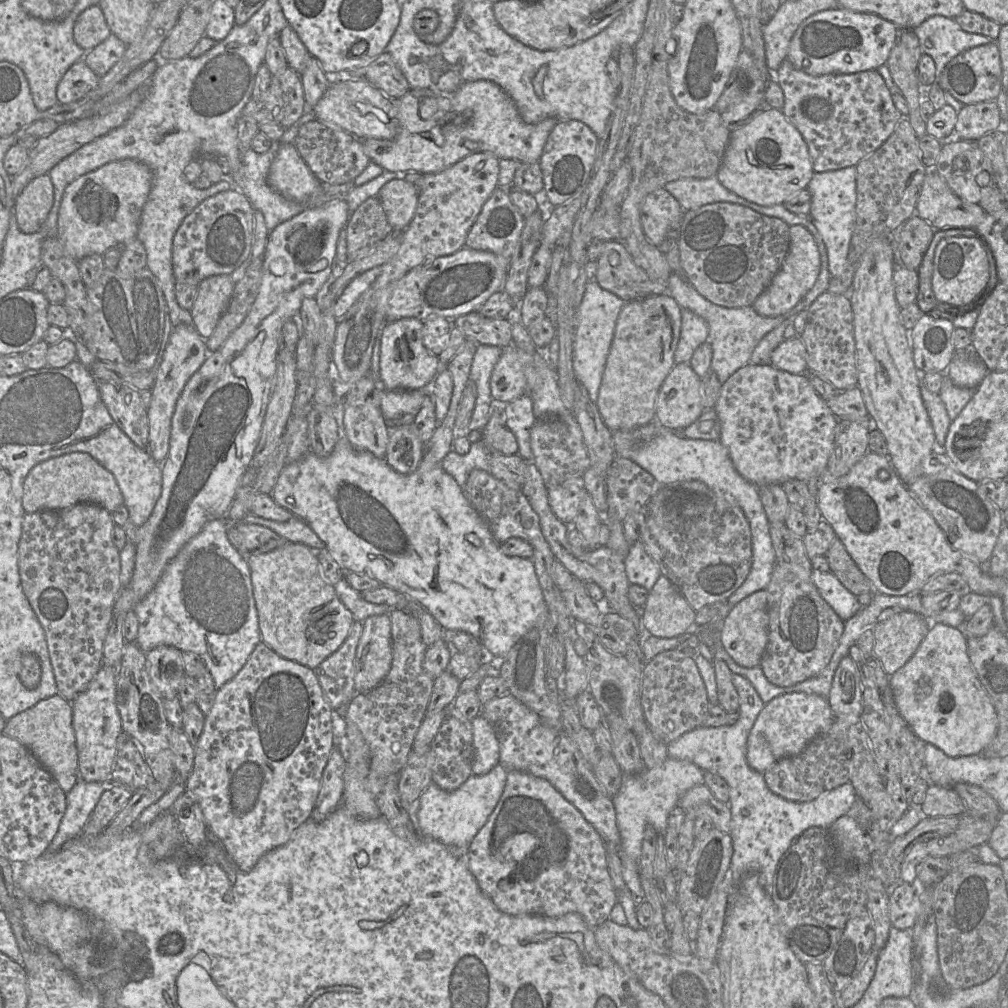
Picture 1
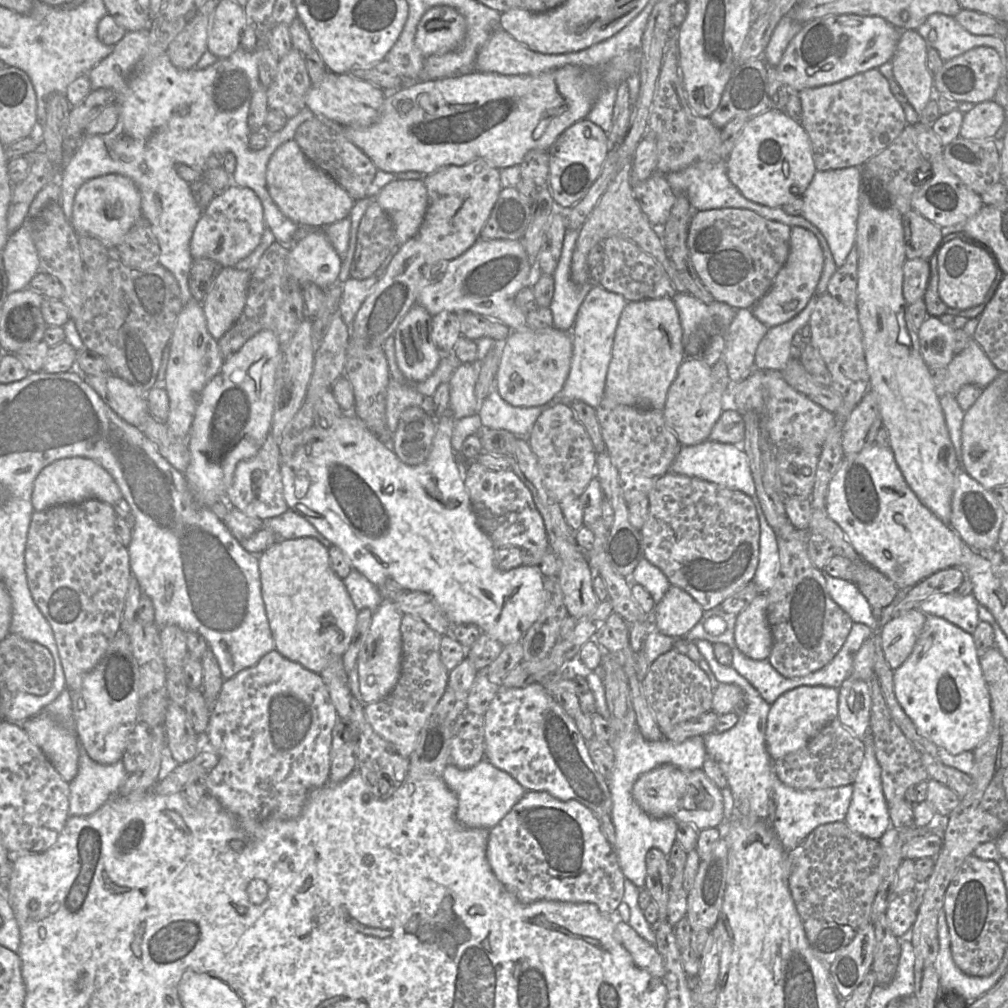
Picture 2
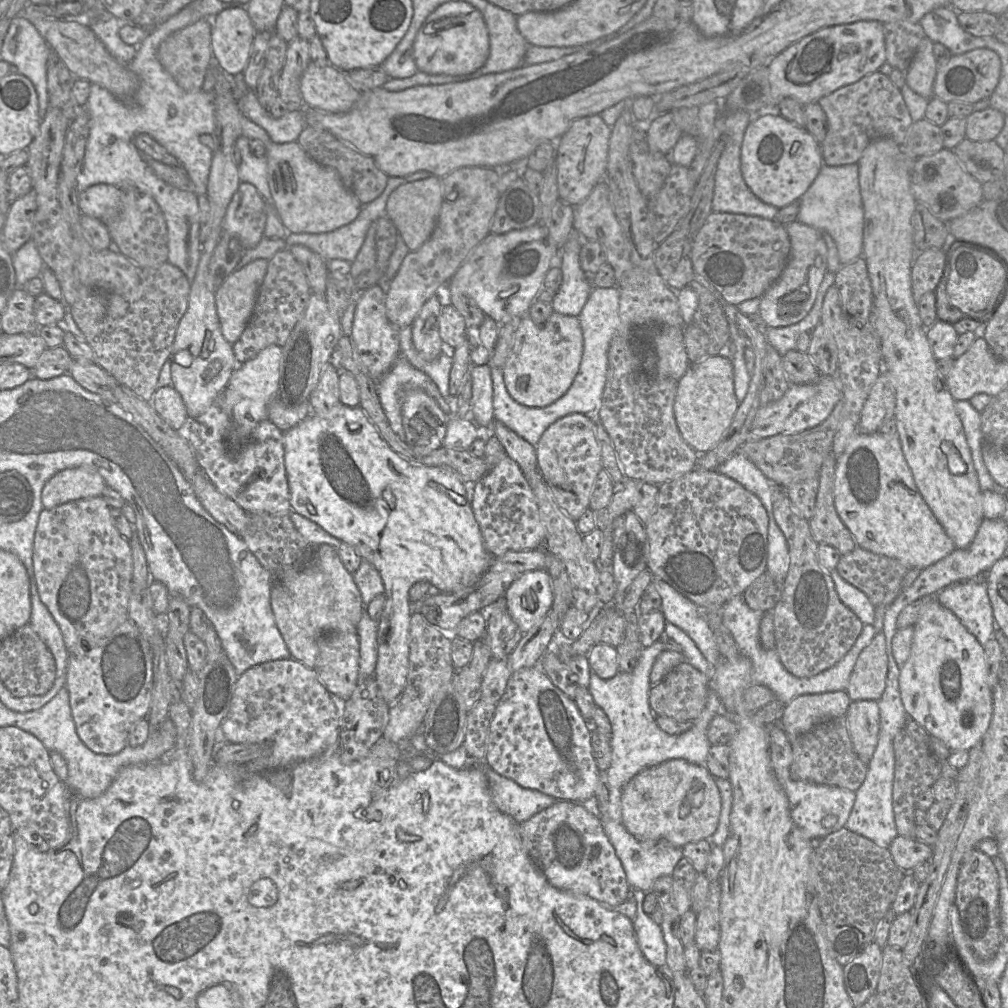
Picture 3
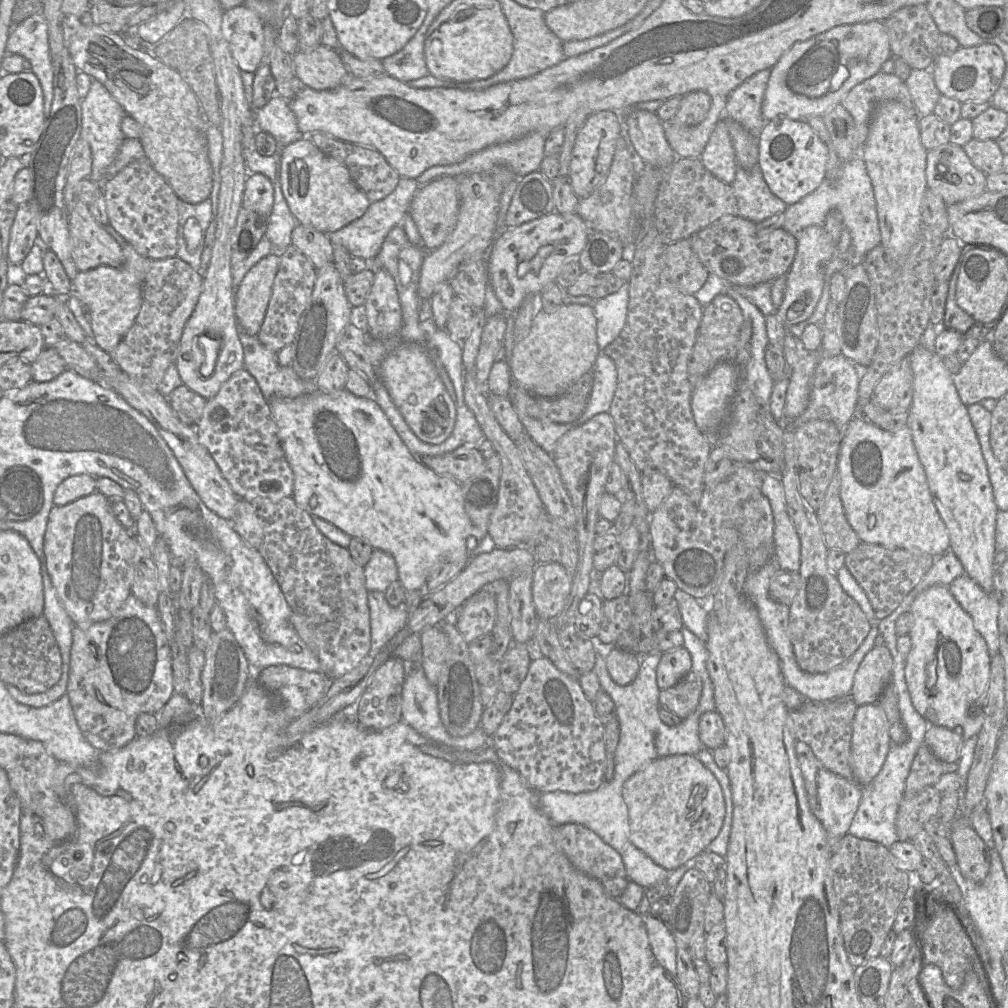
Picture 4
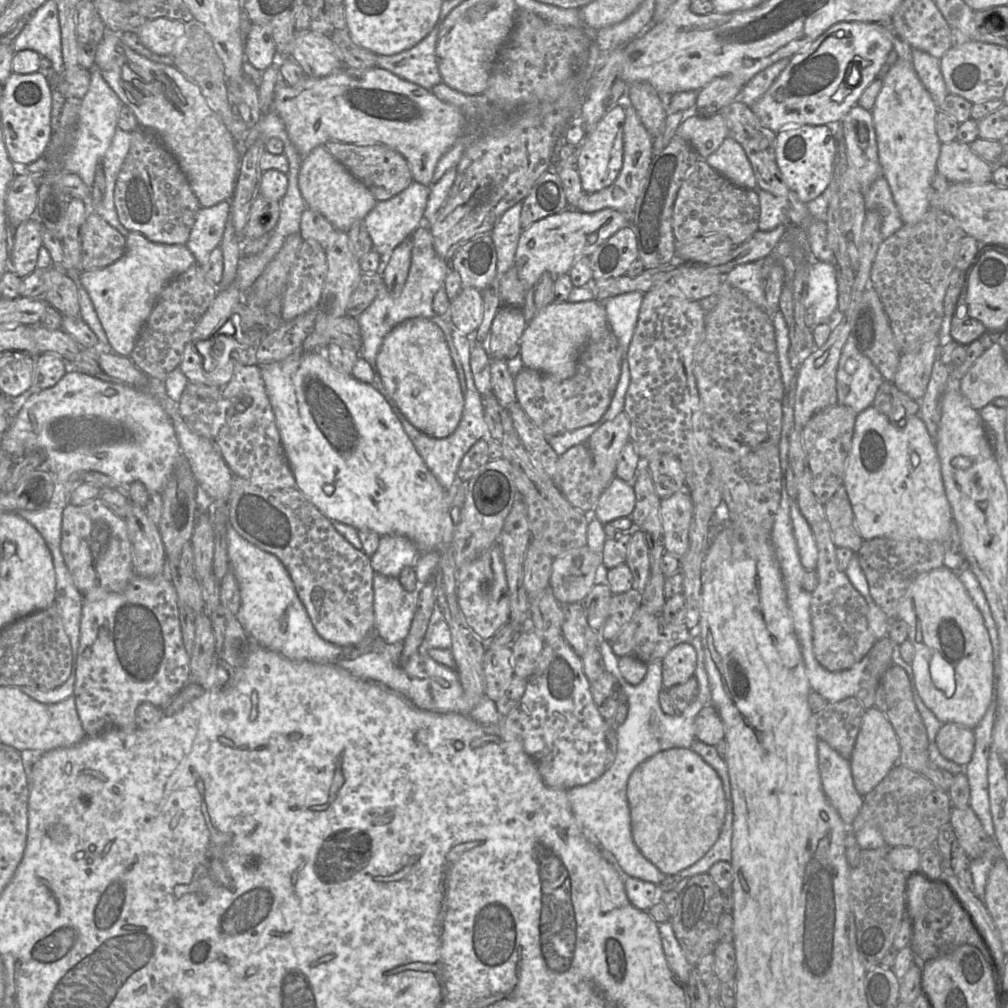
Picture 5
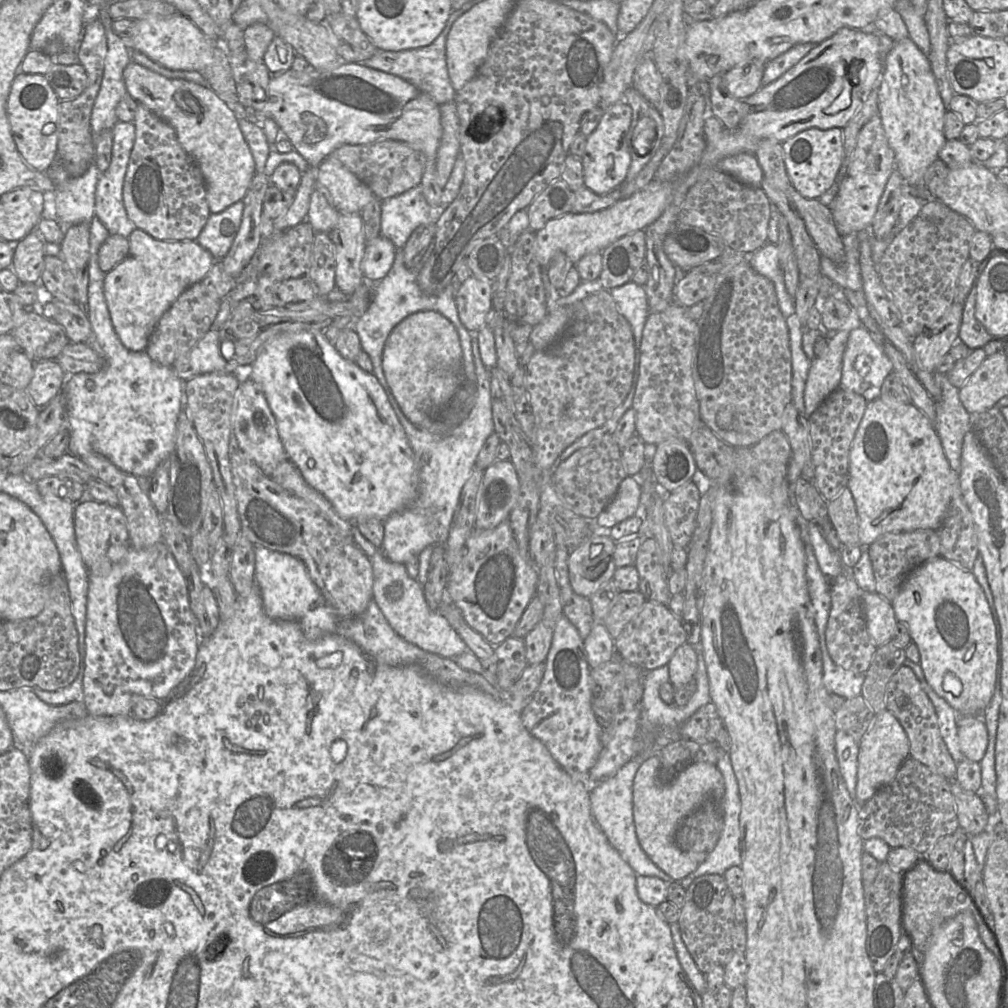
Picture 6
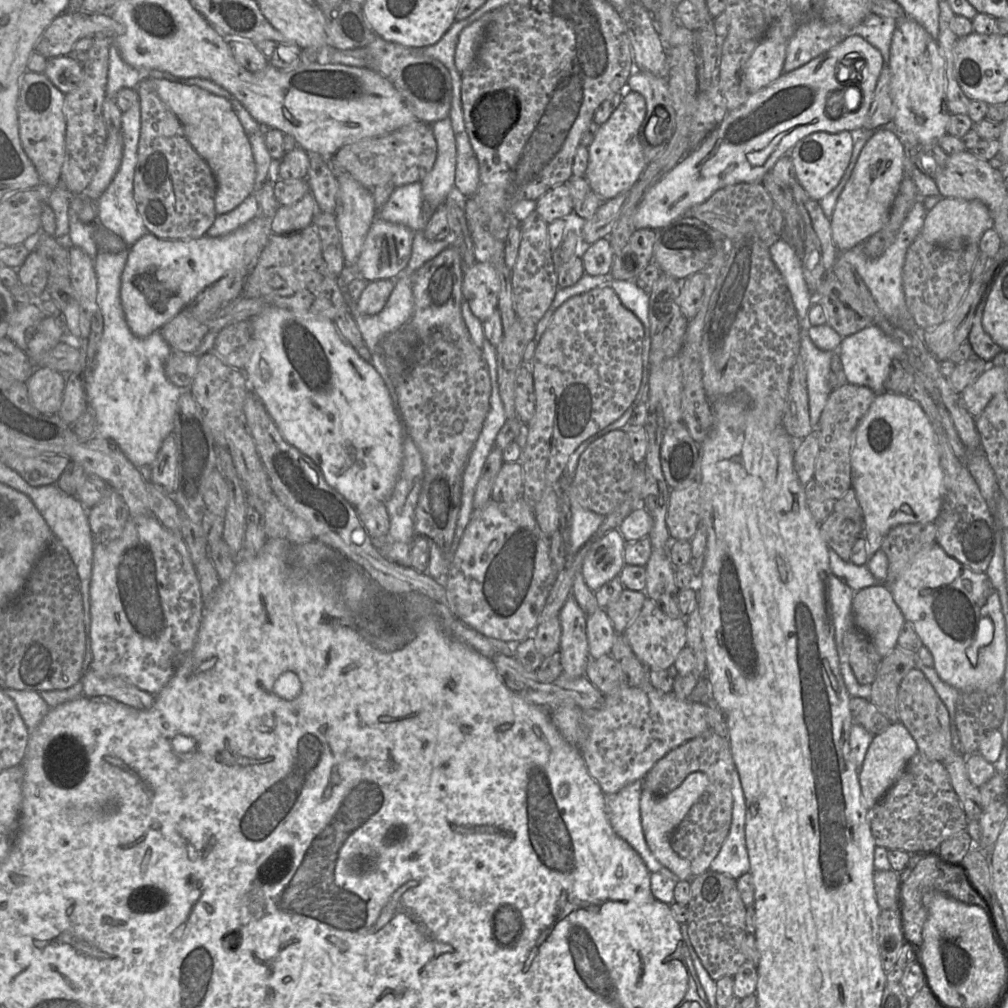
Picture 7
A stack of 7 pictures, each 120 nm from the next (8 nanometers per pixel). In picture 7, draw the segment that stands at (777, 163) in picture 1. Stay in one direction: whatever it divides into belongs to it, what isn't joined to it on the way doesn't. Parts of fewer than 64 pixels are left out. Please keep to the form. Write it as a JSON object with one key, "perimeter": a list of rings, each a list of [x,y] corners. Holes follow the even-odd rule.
{"perimeter":[[[843,131],[837,134],[814,132],[800,139],[790,150],[796,180],[815,201],[831,193],[843,178],[852,157],[855,135]]]}

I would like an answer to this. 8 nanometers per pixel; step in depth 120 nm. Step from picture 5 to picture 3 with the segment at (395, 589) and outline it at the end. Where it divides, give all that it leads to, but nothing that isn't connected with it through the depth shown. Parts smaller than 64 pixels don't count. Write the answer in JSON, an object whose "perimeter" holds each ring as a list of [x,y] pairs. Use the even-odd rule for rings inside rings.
{"perimeter":[[[364,609],[357,627],[360,643],[359,671],[357,684],[373,677],[377,663],[378,620],[372,619]]]}

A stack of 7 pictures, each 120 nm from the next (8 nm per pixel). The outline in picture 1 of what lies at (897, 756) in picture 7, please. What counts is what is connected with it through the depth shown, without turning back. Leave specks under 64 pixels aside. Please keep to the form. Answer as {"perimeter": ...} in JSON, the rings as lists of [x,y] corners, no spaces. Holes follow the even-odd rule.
{"perimeter":[[[843,657],[835,671],[828,702],[834,715],[862,713],[862,681],[859,670],[850,657]]]}

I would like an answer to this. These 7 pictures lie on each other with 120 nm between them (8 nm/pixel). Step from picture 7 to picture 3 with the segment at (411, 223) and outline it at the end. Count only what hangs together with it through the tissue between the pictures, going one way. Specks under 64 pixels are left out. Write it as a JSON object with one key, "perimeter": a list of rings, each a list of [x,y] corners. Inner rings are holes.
{"perimeter":[[[389,177],[387,185],[383,193],[374,199],[373,201],[362,204],[360,213],[358,216],[350,223],[339,227],[335,230],[324,232],[324,233],[290,233],[288,232],[284,240],[287,243],[287,246],[292,246],[295,244],[300,244],[306,246],[310,250],[319,254],[326,261],[331,259],[342,259],[349,262],[352,262],[357,256],[359,250],[361,249],[368,229],[371,223],[377,218],[384,216],[386,211],[386,204],[389,195],[395,190],[398,186],[408,183],[402,177]]]}

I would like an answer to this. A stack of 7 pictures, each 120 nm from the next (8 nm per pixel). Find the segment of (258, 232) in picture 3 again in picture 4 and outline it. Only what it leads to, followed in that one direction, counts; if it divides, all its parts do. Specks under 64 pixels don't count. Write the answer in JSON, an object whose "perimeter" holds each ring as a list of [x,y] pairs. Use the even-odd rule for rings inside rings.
{"perimeter":[[[260,173],[250,174],[245,182],[242,208],[269,217],[274,203],[274,187],[270,179]]]}

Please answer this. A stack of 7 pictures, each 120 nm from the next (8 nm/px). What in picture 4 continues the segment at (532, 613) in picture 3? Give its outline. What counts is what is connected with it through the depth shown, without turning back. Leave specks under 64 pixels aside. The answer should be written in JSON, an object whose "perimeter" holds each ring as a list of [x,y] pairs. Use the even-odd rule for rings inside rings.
{"perimeter":[[[559,563],[538,564],[532,572],[532,596],[539,620],[554,619],[564,608],[573,576]]]}

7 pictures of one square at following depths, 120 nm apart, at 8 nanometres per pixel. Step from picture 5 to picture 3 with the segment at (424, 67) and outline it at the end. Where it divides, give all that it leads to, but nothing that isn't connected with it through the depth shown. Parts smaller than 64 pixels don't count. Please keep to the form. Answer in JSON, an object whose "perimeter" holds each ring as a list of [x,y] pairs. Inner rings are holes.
{"perimeter":[[[417,14],[411,20],[409,29],[404,37],[398,43],[393,52],[382,63],[382,66],[388,76],[394,79],[403,79],[415,75],[419,70],[413,57],[413,45],[416,34],[420,27],[416,30]]]}

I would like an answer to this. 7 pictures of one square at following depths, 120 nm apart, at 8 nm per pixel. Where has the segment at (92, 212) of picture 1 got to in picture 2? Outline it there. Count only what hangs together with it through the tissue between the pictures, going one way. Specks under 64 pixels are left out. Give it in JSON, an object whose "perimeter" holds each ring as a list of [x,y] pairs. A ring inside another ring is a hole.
{"perimeter":[[[107,174],[86,181],[78,189],[70,223],[78,236],[96,238],[109,249],[116,247],[141,218],[141,197],[135,183],[119,174]]]}

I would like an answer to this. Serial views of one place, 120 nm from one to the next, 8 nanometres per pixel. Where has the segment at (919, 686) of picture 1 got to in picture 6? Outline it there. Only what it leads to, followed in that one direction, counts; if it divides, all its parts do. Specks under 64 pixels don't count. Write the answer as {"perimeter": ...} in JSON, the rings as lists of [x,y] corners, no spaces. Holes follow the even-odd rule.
{"perimeter":[[[938,557],[923,563],[915,568],[903,582],[897,596],[892,601],[895,617],[898,622],[904,623],[910,633],[912,643],[915,644],[920,653],[920,663],[925,679],[937,695],[946,700],[958,715],[982,715],[982,712],[990,704],[994,694],[997,676],[997,666],[1000,656],[999,631],[994,622],[993,614],[985,593],[976,580],[972,571],[961,569],[962,567],[944,557]]]}

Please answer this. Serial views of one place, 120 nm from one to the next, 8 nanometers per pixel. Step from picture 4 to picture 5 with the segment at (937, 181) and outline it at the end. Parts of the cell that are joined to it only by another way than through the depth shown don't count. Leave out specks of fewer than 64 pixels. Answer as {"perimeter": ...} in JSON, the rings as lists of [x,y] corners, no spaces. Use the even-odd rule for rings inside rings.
{"perimeter":[[[966,143],[942,144],[937,173],[950,183],[984,184],[992,181],[994,167],[978,157]]]}

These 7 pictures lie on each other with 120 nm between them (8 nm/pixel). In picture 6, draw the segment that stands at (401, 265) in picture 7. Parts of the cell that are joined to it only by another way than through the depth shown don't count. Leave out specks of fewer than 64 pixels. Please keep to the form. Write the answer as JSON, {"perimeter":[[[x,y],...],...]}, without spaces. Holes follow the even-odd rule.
{"perimeter":[[[382,235],[366,242],[362,261],[364,279],[371,283],[383,279],[393,265],[396,252],[394,244]]]}

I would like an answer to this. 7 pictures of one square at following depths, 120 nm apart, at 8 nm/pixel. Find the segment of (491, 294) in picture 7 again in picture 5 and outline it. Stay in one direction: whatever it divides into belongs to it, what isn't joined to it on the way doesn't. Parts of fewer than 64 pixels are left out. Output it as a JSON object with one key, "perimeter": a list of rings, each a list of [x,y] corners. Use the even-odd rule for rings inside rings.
{"perimeter":[[[473,287],[463,288],[450,305],[450,317],[463,335],[476,332],[483,319],[483,294]]]}

